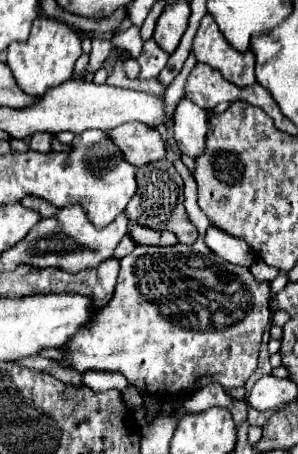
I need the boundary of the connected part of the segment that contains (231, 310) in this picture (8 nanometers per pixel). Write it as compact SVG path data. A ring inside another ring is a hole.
M166 122L166 132L168 144L176 154L176 160L172 164L184 178L186 212L190 212L192 222L198 226L198 240L190 246L136 246L132 254L124 256L120 260L120 274L110 304L106 304L100 314L96 314L96 322L92 322L92 328L84 328L84 332L78 332L72 338L72 344L64 346L66 350L70 350L70 354L60 362L76 368L78 372L118 370L128 378L130 384L148 394L194 394L208 382L218 382L226 392L230 392L232 388L244 386L256 370L262 338L270 322L270 282L258 282L250 268L230 264L206 246L204 234L210 222L198 208L196 180L180 160L182 154L172 134L172 122Z

